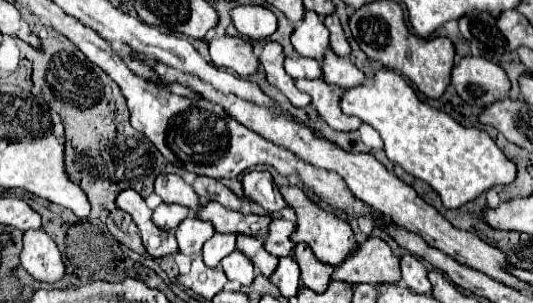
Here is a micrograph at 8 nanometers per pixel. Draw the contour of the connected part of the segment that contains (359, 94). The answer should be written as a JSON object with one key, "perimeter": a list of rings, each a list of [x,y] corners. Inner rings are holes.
{"perimeter":[[[381,68],[375,72],[373,84],[343,90],[341,108],[349,116],[359,116],[371,124],[385,142],[387,158],[433,186],[445,208],[459,208],[493,188],[493,184],[511,184],[515,180],[515,164],[485,130],[463,128],[449,114],[421,102],[395,70]]]}

